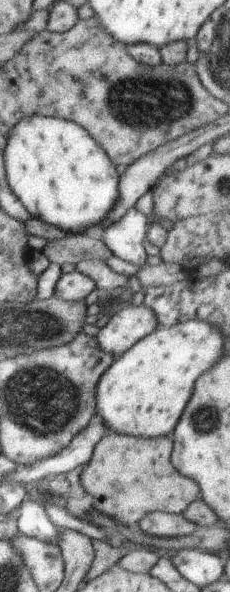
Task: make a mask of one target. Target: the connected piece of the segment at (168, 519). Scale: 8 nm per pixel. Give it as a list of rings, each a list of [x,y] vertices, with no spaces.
[[[154,511],[145,514],[138,522],[142,533],[153,537],[181,537],[190,533],[196,525],[184,518],[181,513],[165,513],[164,511]]]

